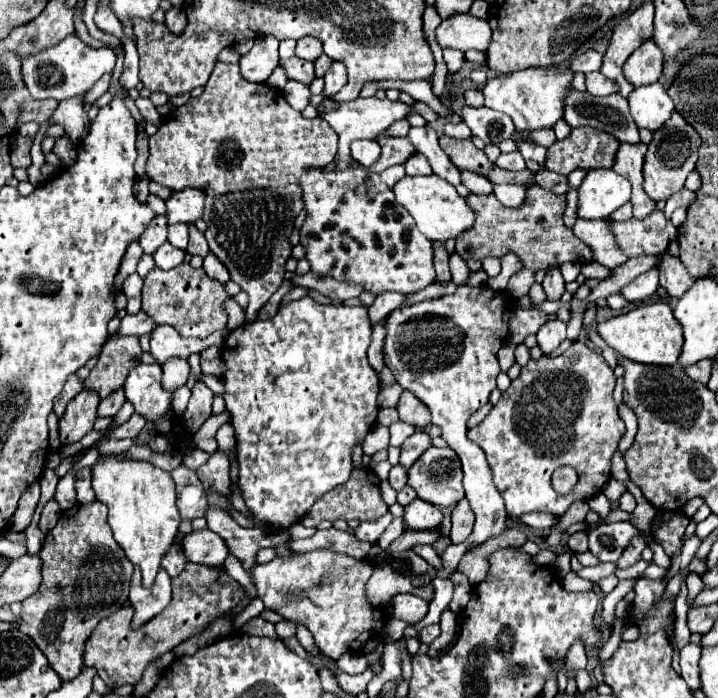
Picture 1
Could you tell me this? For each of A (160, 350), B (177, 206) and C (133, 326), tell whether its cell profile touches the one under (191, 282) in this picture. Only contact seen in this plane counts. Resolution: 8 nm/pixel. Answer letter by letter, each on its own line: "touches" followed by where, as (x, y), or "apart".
A: touches (189, 337)
B: apart
C: touches (149, 316)

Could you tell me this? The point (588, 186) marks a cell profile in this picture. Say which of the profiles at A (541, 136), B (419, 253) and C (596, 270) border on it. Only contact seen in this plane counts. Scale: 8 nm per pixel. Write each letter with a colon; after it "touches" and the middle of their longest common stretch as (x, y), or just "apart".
A: apart
B: apart
C: apart

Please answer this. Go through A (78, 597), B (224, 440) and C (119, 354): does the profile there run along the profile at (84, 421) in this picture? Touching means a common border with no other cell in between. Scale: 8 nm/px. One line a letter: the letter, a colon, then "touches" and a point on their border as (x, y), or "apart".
A: apart
B: apart
C: touches (93, 391)

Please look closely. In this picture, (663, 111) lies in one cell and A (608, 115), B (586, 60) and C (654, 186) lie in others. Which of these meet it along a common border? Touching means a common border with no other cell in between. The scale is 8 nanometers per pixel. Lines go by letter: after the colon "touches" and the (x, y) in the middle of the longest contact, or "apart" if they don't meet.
A: touches (630, 114)
B: apart
C: touches (665, 121)

